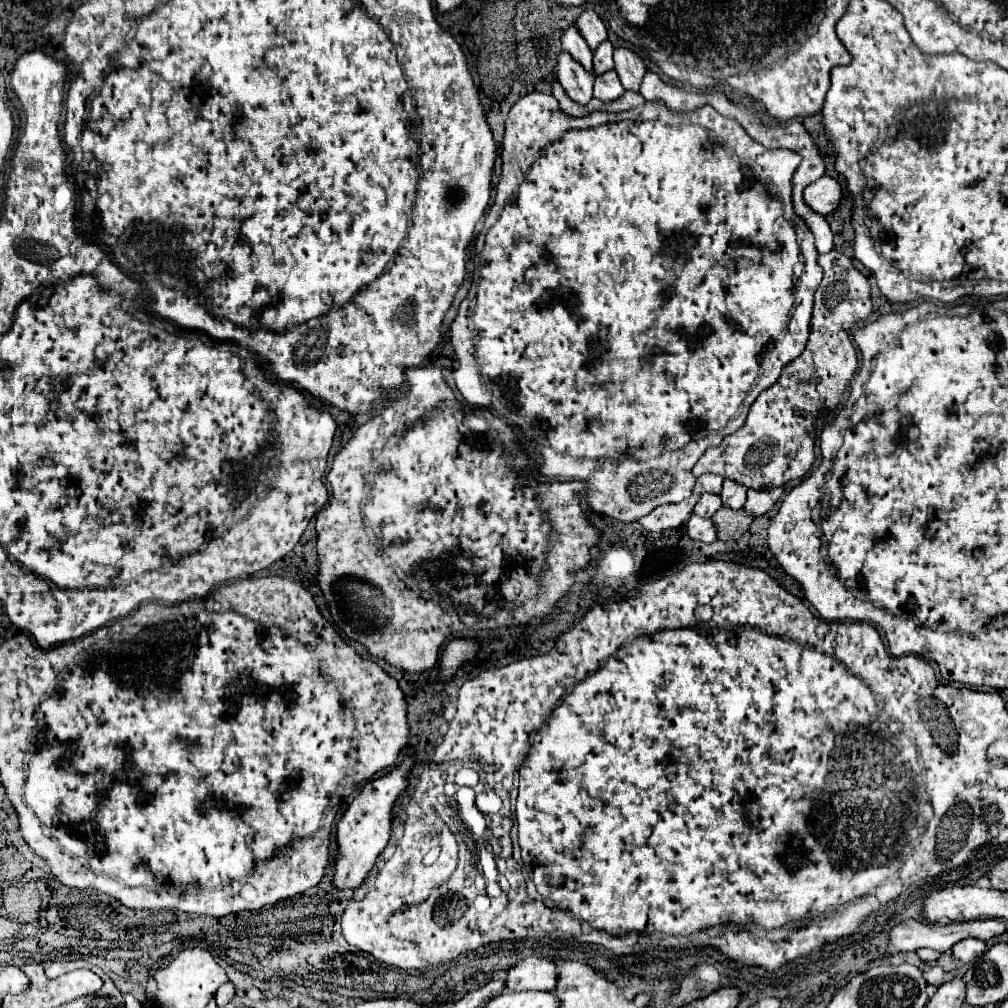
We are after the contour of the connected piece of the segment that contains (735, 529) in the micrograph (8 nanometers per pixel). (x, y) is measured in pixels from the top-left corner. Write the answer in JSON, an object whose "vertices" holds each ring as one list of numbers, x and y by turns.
{"vertices":[[720,507,714,515,712,521,718,527,718,539,728,541,728,539,740,539,742,533,748,531,752,523,752,515,746,509,730,509,730,507]]}

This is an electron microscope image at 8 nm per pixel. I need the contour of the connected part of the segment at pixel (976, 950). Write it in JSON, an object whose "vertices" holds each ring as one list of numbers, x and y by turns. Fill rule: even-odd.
{"vertices":[[968,937,968,939,964,939,964,941,960,941,960,943,956,943,956,945,952,947,954,957,958,957,958,959,964,961,964,963,974,961,974,959,980,957,984,951,986,951,986,943,980,941,980,939,974,939,974,937]]}

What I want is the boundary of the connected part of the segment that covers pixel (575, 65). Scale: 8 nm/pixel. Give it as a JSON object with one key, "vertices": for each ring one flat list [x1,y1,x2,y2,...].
{"vertices":[[562,51,558,55,558,81,564,87,564,91,580,105,586,105,592,99,592,83,594,83,594,71,586,71,576,59,572,59,570,53]]}

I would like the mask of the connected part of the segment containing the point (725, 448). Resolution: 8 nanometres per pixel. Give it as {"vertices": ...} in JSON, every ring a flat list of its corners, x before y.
{"vertices":[[830,251,818,257,824,279,814,293,814,311,810,319,810,339,800,357,788,363,780,379,768,387,750,407,746,425,726,435,718,447,710,447,694,465,692,473,716,473,730,477,746,487,776,487,788,481,798,483,812,467,816,417,822,409,834,409,844,395,846,383,858,367,856,349,850,341,850,329,870,317,870,283,852,265,848,257]]}

